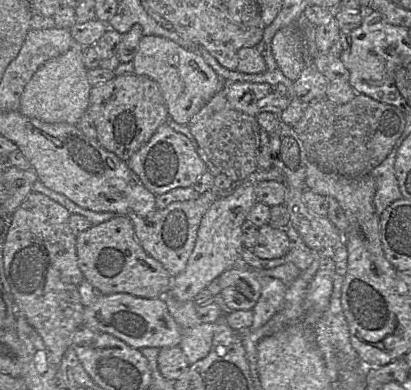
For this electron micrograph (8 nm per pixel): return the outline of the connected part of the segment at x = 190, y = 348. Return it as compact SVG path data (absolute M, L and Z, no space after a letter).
M170 292L160 297L181 330L180 346L189 364L205 358L212 347L216 323L205 323L197 314L197 306L192 301L179 301Z

